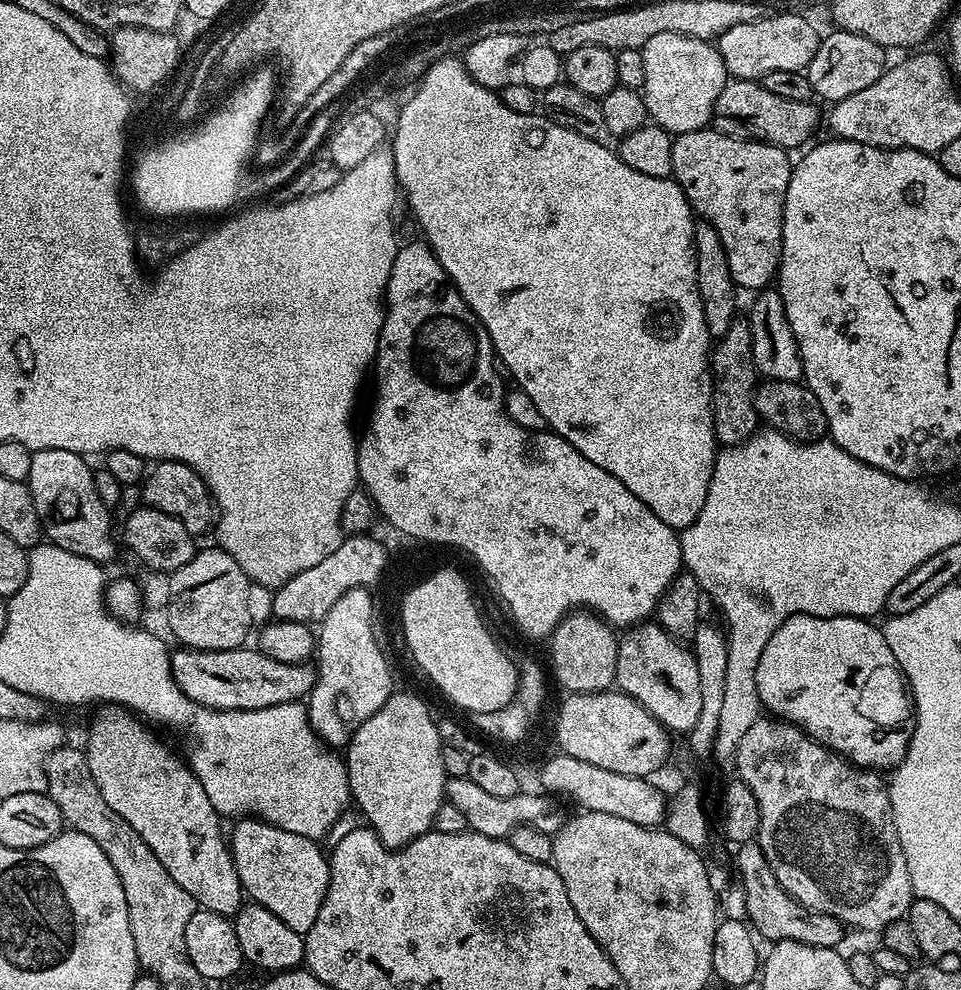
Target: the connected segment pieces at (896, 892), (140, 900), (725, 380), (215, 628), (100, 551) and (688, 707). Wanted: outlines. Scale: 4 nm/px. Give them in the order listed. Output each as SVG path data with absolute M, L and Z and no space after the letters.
M761 718L746 730L742 742L738 742L738 750L734 757L736 764L735 775L754 794L760 811L760 831L758 843L766 862L770 862L770 870L774 870L776 881L782 885L809 913L822 916L832 916L849 929L861 928L864 932L883 933L884 928L890 926L895 920L905 919L908 915L908 907L912 905L914 893L910 882L910 870L906 870L906 858L902 854L900 839L896 833L896 827L892 821L892 807L888 797L888 784L879 771L865 770L856 767L850 760L844 759L838 752L833 752L825 744L819 744L814 737L807 732L779 718Z
M61 746L50 754L48 764L44 767L48 787L46 795L58 806L65 825L71 831L86 834L86 838L94 838L98 846L102 846L102 854L110 858L110 866L118 870L118 878L122 882L122 890L126 890L126 910L130 914L130 930L140 932L140 920L148 920L144 928L152 928L152 920L164 920L168 916L168 928L172 928L172 936L180 932L180 924L184 920L190 922L190 914L198 911L198 905L170 874L166 874L166 866L154 858L150 846L134 834L134 830L106 806L106 798L102 798L102 790L98 790L98 782L90 774L88 757L76 748Z
M737 318L726 334L722 334L710 352L712 370L712 421L716 439L724 446L739 446L755 436L758 417L754 406L754 394L758 373L752 357L752 329L743 319Z
M219 546L201 547L186 566L171 573L168 584L168 628L176 635L176 644L198 652L234 650L245 643L252 628L252 592L248 576L230 553Z
M42 450L33 452L28 489L38 510L43 535L51 543L70 554L105 562L116 552L112 541L112 515L94 490L94 468L83 456L70 450Z
M642 622L631 628L634 629L626 636L623 635L618 643L615 687L637 700L669 733L691 732L694 722L698 722L698 714L702 714L702 689L698 683L698 662L694 652L665 631L659 623Z

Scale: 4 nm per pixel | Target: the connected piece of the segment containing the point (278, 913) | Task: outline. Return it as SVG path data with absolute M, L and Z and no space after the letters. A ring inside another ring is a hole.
M240 818L235 821L236 829L230 832L230 851L232 864L240 879L240 887L246 893L247 899L254 904L260 904L274 918L282 918L290 930L301 934L308 932L314 926L314 918L318 918L318 910L322 910L322 902L328 889L329 857L320 849L321 845L310 838L302 838L302 834L290 834L290 830L282 830L278 826L268 824L255 818Z

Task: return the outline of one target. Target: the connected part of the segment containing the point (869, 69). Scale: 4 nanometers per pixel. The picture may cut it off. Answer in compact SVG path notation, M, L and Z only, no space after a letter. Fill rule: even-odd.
M832 30L829 36L825 35L821 39L814 58L810 58L806 75L817 97L821 96L822 99L828 100L827 102L835 102L850 98L850 94L858 94L858 90L866 90L866 86L878 82L878 78L886 70L884 56L885 49L870 42L870 38L853 32Z

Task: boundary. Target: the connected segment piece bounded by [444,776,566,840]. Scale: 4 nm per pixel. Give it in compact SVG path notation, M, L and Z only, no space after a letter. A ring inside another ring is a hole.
M467 776L449 779L444 786L444 795L447 803L453 804L462 813L465 825L471 831L486 834L486 838L495 840L507 838L513 830L523 824L529 824L543 832L555 834L564 825L566 819L566 813L558 805L551 804L548 801L551 799L547 795L535 796L534 793L524 790L514 798L498 798L496 795L488 793L487 790L482 790L482 786L474 786L474 782Z

